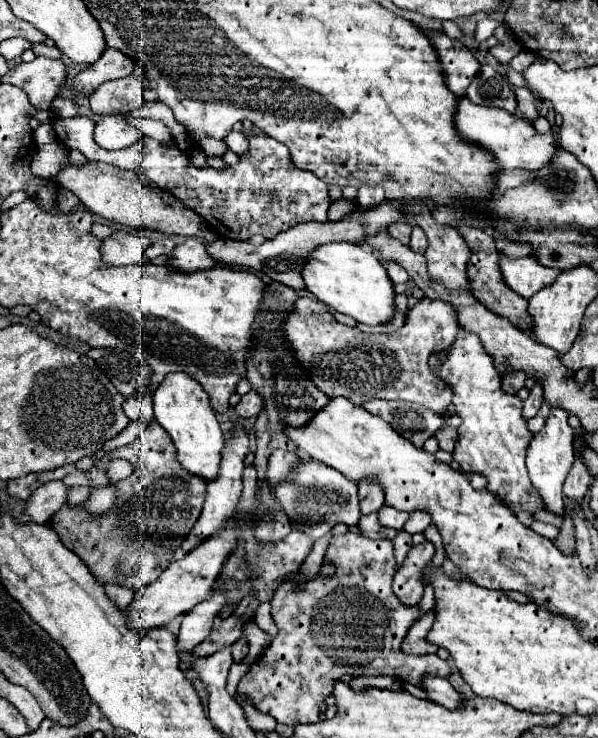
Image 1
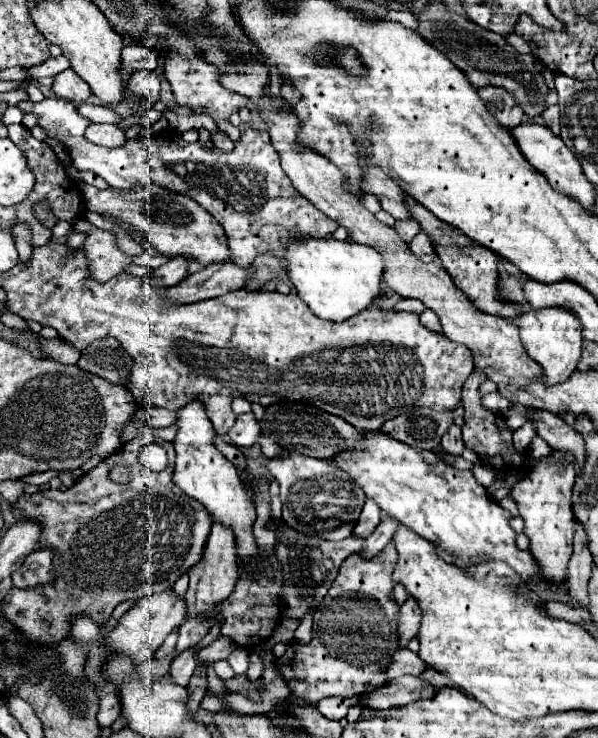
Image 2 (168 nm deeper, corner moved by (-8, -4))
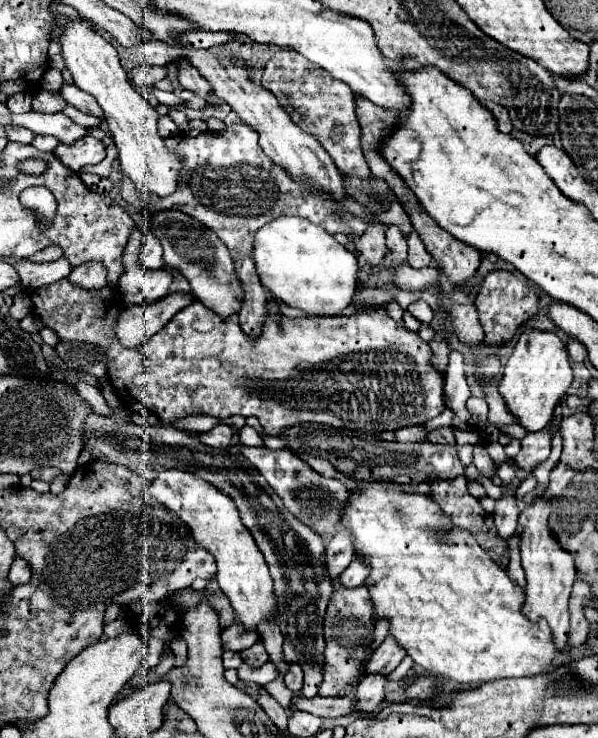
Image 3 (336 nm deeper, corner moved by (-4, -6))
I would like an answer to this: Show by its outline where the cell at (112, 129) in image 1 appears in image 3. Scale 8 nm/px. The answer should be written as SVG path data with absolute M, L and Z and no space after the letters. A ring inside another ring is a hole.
M86 135L82 139L78 139L78 143L74 143L74 147L66 147L60 143L54 153L66 167L70 167L72 171L80 171L86 165L100 163L106 157L106 147L100 139Z

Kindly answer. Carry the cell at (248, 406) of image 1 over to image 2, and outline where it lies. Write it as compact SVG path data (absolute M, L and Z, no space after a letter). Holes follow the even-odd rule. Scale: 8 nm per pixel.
M244 413L236 417L234 427L228 431L228 439L236 447L250 447L260 435L260 425L254 419L254 413Z

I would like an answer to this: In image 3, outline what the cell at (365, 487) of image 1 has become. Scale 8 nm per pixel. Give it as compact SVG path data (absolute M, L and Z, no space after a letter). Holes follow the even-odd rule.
M342 529L334 537L326 539L326 565L330 577L338 577L350 565L352 557L354 557L354 541L350 537L350 531Z

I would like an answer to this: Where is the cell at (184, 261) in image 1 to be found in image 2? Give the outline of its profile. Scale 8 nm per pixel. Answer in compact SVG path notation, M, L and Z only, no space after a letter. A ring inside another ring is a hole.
M174 257L168 263L164 263L162 267L150 271L146 275L146 279L150 281L150 285L174 287L174 285L178 285L178 281L182 281L186 277L186 267L188 267L188 259Z

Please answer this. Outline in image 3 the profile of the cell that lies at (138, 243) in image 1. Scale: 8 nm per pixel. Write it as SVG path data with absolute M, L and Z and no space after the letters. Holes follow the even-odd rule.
M88 261L74 267L68 279L78 287L88 287L88 289L102 289L108 283L106 267L98 261Z

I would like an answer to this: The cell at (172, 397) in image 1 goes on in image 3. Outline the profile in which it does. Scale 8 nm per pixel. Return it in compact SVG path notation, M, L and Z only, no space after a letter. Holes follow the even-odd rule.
M164 469L152 481L146 495L172 509L190 527L194 539L214 555L218 565L218 585L230 599L236 611L236 619L246 629L258 629L258 623L262 619L272 617L276 595L264 555L258 549L252 533L242 525L240 513L230 495L184 469Z

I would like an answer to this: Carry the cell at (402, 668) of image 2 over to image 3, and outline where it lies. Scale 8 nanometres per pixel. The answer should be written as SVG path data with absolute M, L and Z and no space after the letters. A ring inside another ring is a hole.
M364 675L362 681L356 687L356 695L358 695L358 703L356 709L358 711L376 711L380 707L380 703L386 697L386 685L388 685L388 677L386 675Z

